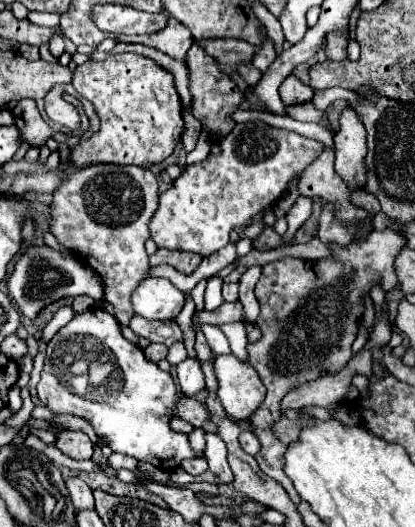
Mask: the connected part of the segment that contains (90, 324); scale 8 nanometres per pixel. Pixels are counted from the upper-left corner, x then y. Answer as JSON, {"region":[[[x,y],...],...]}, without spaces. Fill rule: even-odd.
{"region":[[[91,308],[76,314],[48,342],[38,398],[54,414],[80,416],[92,424],[96,434],[110,440],[112,452],[122,452],[148,462],[160,470],[174,470],[184,458],[194,458],[188,436],[170,430],[170,412],[182,398],[168,372],[146,360],[144,352],[128,342],[112,314]],[[90,374],[102,374],[100,388],[90,386]],[[86,376],[86,380],[72,380]]]}

